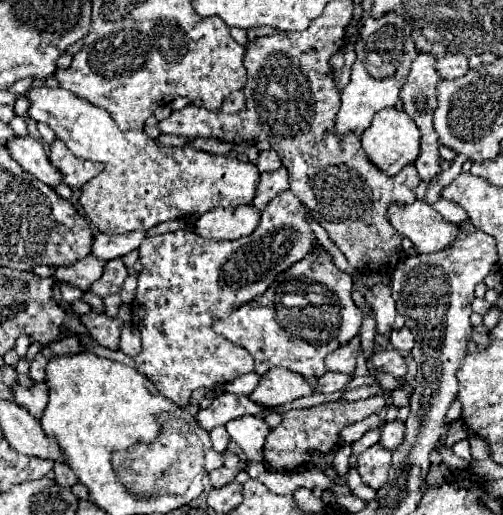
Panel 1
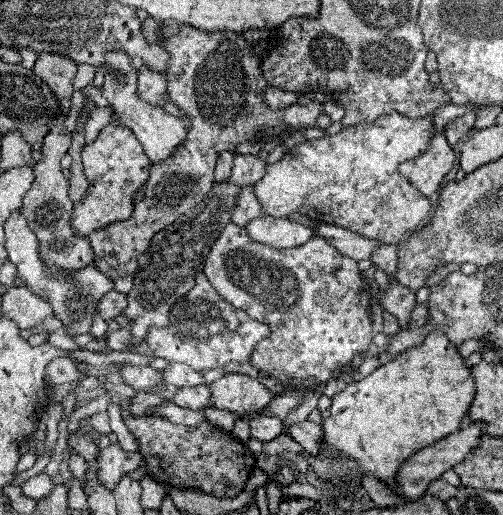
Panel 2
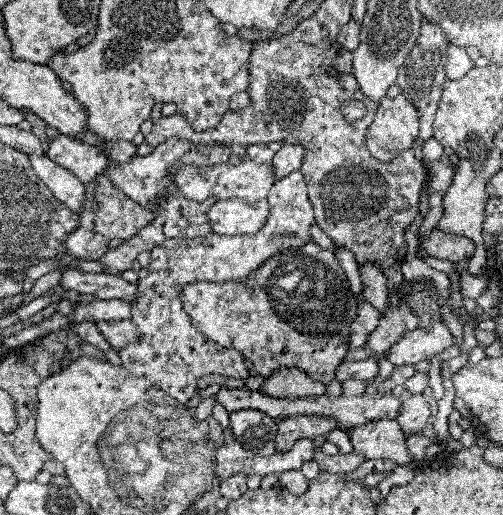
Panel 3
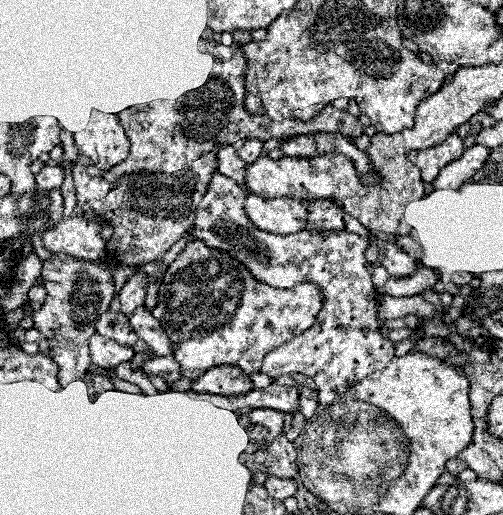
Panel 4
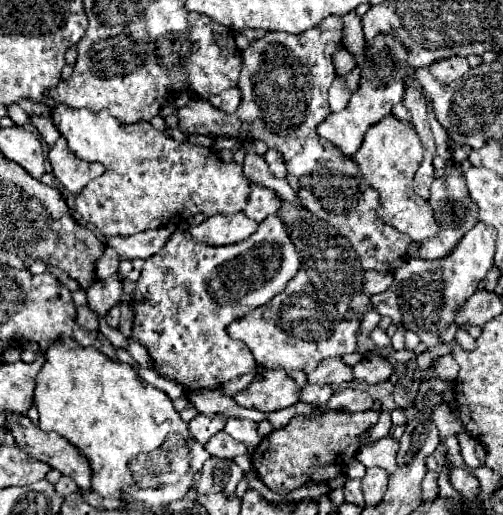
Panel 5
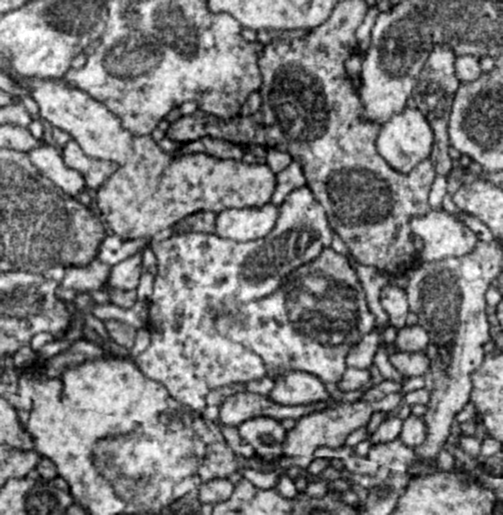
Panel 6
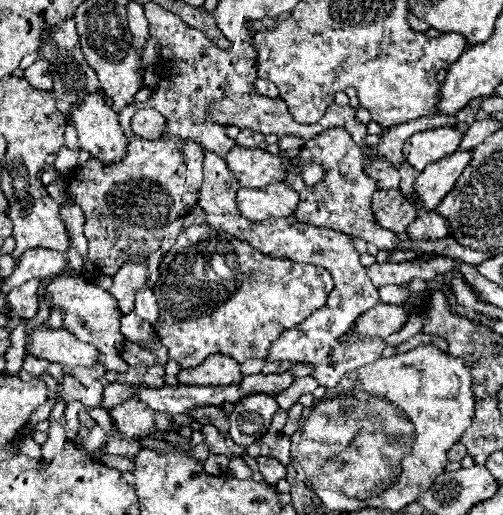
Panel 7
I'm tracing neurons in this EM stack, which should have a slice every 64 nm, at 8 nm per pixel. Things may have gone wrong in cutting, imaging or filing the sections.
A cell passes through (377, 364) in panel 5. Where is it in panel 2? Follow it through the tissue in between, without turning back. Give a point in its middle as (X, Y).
(143, 379)

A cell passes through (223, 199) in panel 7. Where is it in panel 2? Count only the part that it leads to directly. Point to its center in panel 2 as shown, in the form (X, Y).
(316, 302)

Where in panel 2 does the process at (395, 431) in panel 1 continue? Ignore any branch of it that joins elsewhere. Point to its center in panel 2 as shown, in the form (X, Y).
(114, 462)

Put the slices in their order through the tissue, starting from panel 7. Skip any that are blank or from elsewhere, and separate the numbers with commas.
7, 3, 4, 6, 1, 5, 2

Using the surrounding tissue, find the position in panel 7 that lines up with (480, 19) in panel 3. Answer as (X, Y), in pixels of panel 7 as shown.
(16, 31)

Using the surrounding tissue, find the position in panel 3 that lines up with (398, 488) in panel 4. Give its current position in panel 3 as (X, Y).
(113, 492)

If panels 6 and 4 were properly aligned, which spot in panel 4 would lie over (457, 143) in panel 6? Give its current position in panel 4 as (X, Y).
(50, 144)

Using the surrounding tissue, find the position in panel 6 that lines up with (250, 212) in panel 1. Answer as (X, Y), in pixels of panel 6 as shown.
(264, 215)

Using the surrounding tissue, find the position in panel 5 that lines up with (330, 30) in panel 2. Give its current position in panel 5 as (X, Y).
(172, 30)

